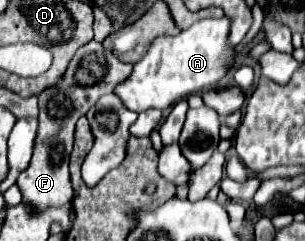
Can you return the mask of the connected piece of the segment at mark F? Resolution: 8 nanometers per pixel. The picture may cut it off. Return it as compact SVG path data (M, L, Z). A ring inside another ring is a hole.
M89 41L75 53L59 85L39 95L39 139L35 141L31 165L17 179L17 187L21 189L23 203L27 207L41 211L47 205L71 203L73 189L69 181L69 155L73 151L75 123L81 115L87 113L89 107L95 105L99 97L111 93L113 87L121 85L131 75L131 71L133 71L131 63L121 63L101 43Z

